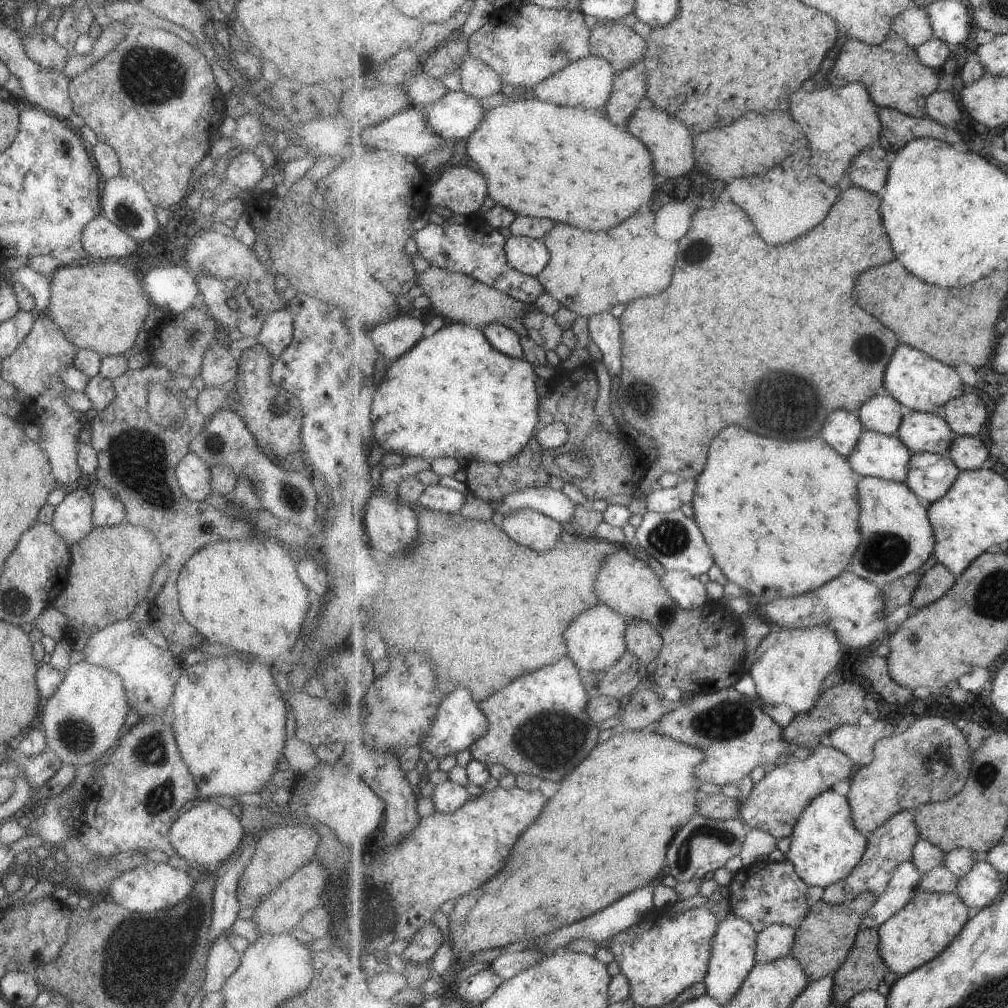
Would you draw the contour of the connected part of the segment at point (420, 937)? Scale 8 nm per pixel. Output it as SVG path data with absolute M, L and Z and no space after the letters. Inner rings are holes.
M433 921L428 922L415 936L412 936L411 942L401 953L401 958L407 960L410 965L430 963L431 958L441 948L441 944L443 944L441 928Z

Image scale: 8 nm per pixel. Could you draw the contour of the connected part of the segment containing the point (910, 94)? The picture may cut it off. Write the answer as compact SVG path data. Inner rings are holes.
M895 31L887 34L885 42L870 45L859 40L847 40L842 44L843 52L837 56L833 70L829 72L829 80L835 86L845 86L851 82L862 82L871 92L877 107L900 110L913 117L927 117L927 98L939 89L939 70L921 62L916 47L912 47L906 39Z

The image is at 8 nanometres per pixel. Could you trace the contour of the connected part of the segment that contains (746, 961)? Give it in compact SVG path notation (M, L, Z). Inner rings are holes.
M732 912L719 924L713 950L711 950L710 969L704 983L707 988L706 993L722 1003L723 1006L727 1006L735 998L735 994L742 989L747 976L758 963L756 960L758 933L750 922L735 916Z

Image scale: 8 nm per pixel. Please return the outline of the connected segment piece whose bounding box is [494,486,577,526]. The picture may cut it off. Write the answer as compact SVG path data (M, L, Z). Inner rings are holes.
M525 487L523 490L510 492L502 497L502 502L497 506L495 519L505 518L507 514L513 514L515 510L531 508L539 510L541 514L547 514L566 526L573 520L576 504L569 500L561 490L545 487Z

